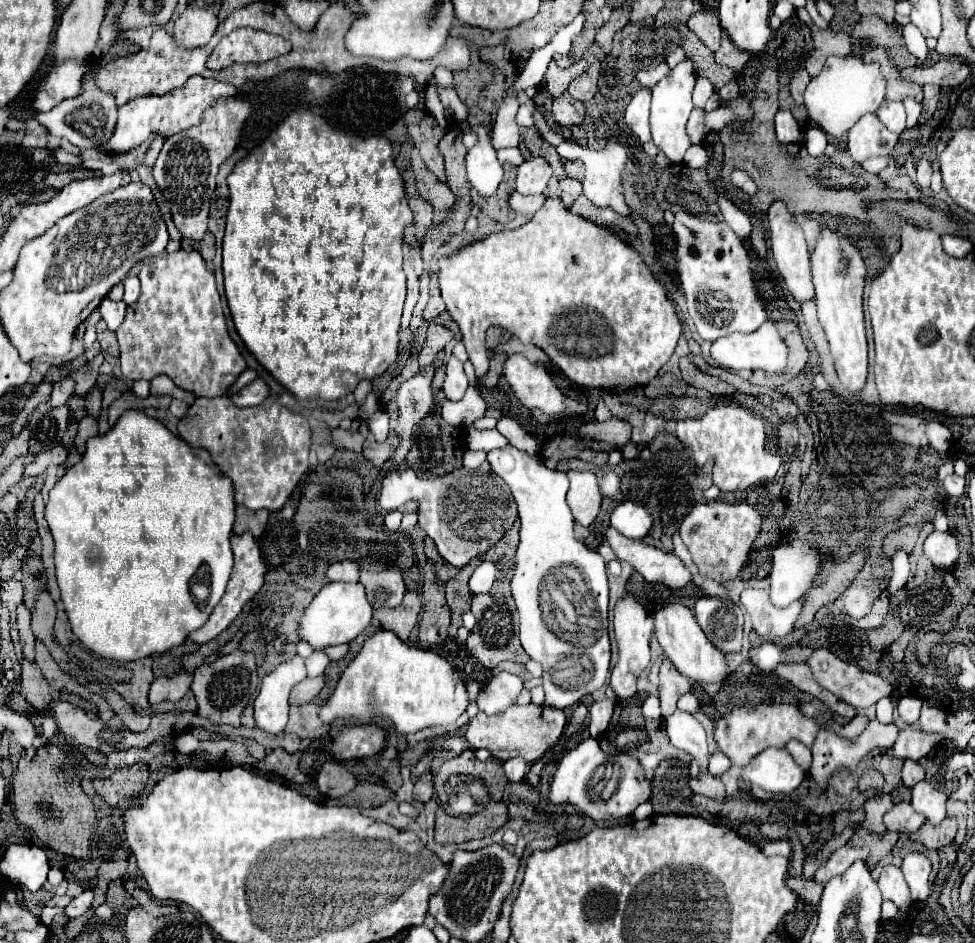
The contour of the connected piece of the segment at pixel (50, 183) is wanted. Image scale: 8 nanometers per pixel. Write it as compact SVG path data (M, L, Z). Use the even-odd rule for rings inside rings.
M65 171L65 173L47 173L45 185L59 191L69 185L73 179L83 179L83 171Z

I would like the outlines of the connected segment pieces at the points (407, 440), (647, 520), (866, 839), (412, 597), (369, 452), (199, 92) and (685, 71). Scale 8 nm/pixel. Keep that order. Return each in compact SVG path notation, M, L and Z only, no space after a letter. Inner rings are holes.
M433 367L427 371L417 373L415 377L407 379L399 393L397 393L397 407L399 407L399 423L397 423L399 445L388 462L396 465L404 462L411 447L413 447L413 433L417 423L429 413L433 405Z
M625 501L625 503L617 505L615 511L611 513L611 525L621 535L635 539L635 541L643 541L653 527L653 517L643 505Z
M857 829L855 837L853 837L853 845L867 845L871 849L871 853L867 857L867 865L869 865L869 869L873 869L895 847L897 839L899 839L899 833L893 833L893 831L877 835L877 833Z
M407 591L405 599L399 607L393 609L377 609L373 613L373 617L381 623L383 629L393 631L397 637L401 637L403 641L409 637L411 629L417 625L419 613L421 613L421 599L415 591Z
M369 435L367 441L365 441L365 445L363 445L363 455L367 459L371 459L371 463L377 465L377 467L381 467L389 459L391 453L393 453L393 443L389 439L383 441L383 443L377 443L375 437Z
M201 75L189 77L181 87L171 89L165 95L143 95L127 105L119 107L119 121L115 127L115 133L109 143L105 143L105 151L117 151L117 153L129 153L131 149L139 147L149 135L163 135L171 137L179 131L185 131L193 125L199 125L203 119L203 111L215 105L217 99L229 99L237 95L237 89L229 83L221 83L217 79L207 79Z
M685 59L683 63L679 63L675 69L669 71L669 75L665 79L659 81L659 85L653 89L653 103L651 103L651 133L653 133L653 143L673 161L673 163L681 163L685 151L693 145L693 141L689 139L685 125L687 119L691 115L693 109L693 87L695 87L695 69L693 63L689 59Z

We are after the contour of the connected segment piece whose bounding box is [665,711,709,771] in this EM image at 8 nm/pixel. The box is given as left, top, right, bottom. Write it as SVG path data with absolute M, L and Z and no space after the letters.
M675 711L671 717L665 719L665 729L673 747L691 753L693 759L699 761L699 769L707 771L709 745L701 723L691 713Z

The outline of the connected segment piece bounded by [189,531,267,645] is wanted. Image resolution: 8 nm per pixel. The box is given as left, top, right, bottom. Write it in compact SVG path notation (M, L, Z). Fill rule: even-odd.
M245 531L245 533L241 533L241 535L231 535L231 547L233 547L233 553L235 553L235 567L233 567L233 573L231 573L227 591L225 591L223 599L219 601L219 605L213 609L209 621L207 621L199 631L195 631L193 635L189 635L191 641L195 641L195 643L199 643L199 645L201 645L201 643L207 643L207 641L211 641L211 639L215 639L217 635L221 635L221 633L233 623L233 619L241 613L241 609L245 607L245 603L247 603L249 599L253 599L255 593L263 587L263 577L265 577L267 569L265 569L265 563L263 563L263 559L261 559L259 545L255 543L253 535L251 535L249 531Z

